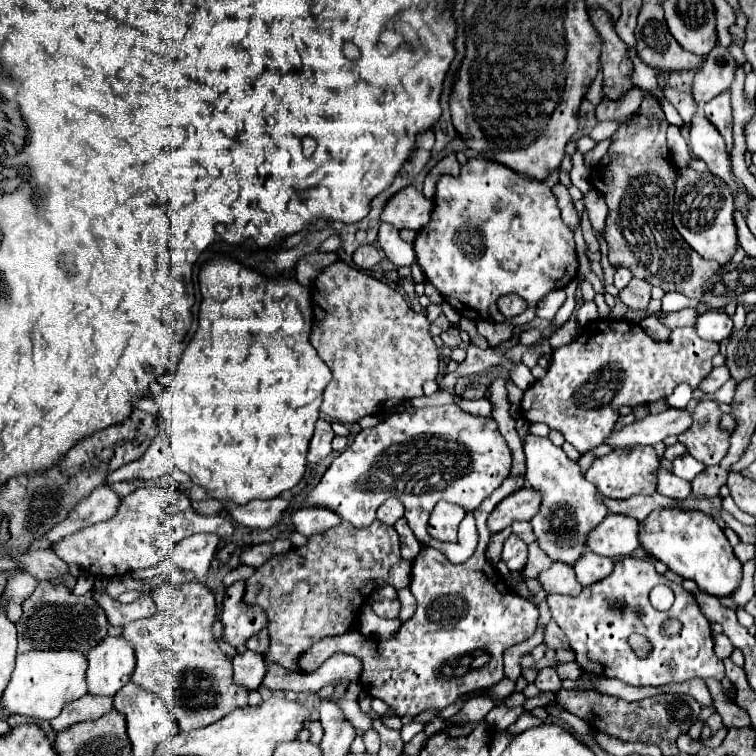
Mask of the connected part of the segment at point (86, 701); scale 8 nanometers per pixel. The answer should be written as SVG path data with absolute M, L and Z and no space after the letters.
M84 695L78 701L72 701L70 705L64 707L64 711L50 721L52 729L58 733L62 729L68 729L74 723L80 721L94 721L98 717L102 717L104 713L112 711L112 701L114 697L96 697L96 695Z

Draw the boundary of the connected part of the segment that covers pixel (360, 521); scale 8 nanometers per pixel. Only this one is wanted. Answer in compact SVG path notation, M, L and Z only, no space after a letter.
M456 405L426 407L426 409L406 407L404 411L390 415L386 421L382 421L372 429L360 429L352 445L332 461L322 481L310 491L306 501L310 505L330 507L342 517L342 521L348 521L354 527L368 527L376 517L376 509L386 501L386 493L394 495L404 503L408 511L410 529L414 531L420 543L426 543L442 551L452 563L464 563L474 553L476 545L446 545L438 539L432 539L426 529L428 517L438 501L456 503L464 507L466 513L472 513L494 489L500 487L500 483L508 477L510 467L512 467L512 453L504 437L500 435L494 419L464 413Z

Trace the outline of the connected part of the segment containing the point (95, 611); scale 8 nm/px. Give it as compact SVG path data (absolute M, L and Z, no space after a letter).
M40 581L36 591L22 603L22 617L16 623L18 629L18 653L32 649L76 649L88 653L106 637L108 619L92 595L74 595L62 583Z

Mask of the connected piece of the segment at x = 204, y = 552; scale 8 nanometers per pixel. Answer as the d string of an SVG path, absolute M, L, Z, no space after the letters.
M192 535L180 541L174 551L172 559L184 573L190 573L196 579L202 579L212 563L216 547L220 543L218 535Z

